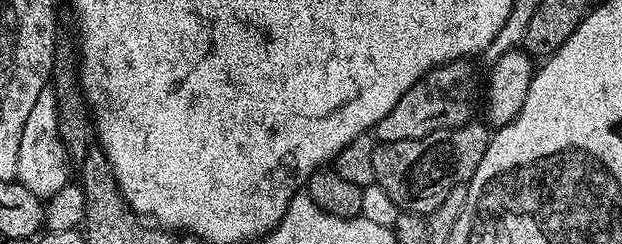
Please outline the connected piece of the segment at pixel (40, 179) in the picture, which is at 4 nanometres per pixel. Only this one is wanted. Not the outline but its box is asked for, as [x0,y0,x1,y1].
[17,89,73,199]

